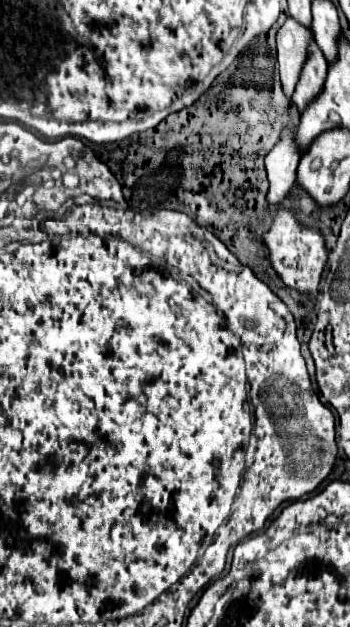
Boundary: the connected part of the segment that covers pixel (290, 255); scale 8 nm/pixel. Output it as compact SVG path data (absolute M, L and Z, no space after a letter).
M279 209L279 211L275 211L271 229L263 235L263 243L269 249L273 269L279 273L279 277L283 279L283 283L287 287L297 289L299 293L317 291L321 271L323 271L325 263L327 263L327 251L325 251L323 237L315 229L299 225L299 221L295 219L295 215L291 211Z

